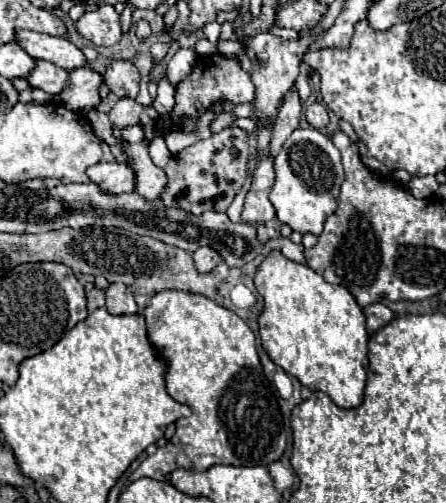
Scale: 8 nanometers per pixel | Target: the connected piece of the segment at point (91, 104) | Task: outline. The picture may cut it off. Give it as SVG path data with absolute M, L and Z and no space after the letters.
M88 66L74 70L70 72L70 86L62 94L58 94L58 100L72 112L86 116L90 108L96 108L100 104L98 90L102 82L104 82L104 76Z

